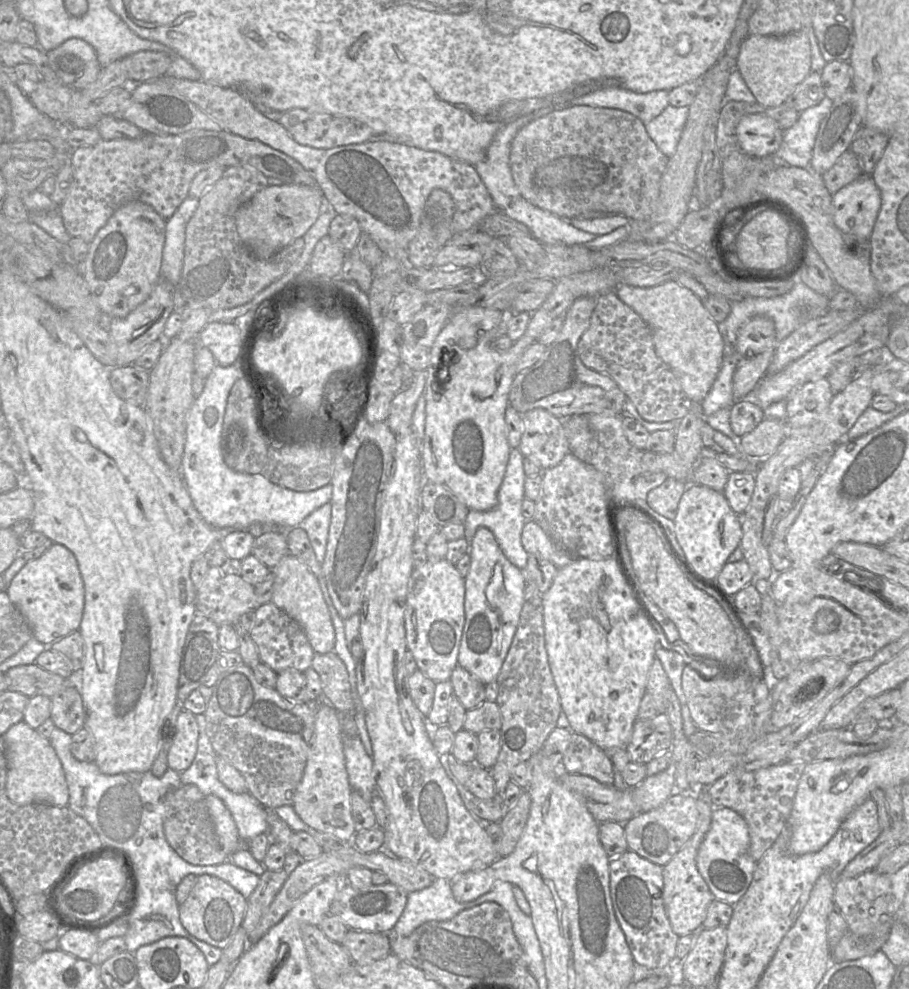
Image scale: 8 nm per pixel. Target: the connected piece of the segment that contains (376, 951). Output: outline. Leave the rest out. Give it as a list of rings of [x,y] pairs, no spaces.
[[[349,929],[341,944],[348,951],[352,962],[359,965],[371,964],[391,953],[387,933]]]

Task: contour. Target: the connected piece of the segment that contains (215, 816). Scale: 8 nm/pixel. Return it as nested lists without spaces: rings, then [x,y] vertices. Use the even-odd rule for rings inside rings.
[[[215,795],[205,796],[205,803],[219,844],[230,857],[240,846],[241,839],[231,813]]]

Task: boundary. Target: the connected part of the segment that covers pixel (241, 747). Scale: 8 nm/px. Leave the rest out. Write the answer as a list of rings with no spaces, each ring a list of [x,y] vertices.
[[[241,664],[221,673],[204,712],[206,733],[215,753],[222,756],[244,777],[247,791],[266,809],[292,805],[300,783],[314,733],[317,702],[295,702],[283,697],[276,688],[262,685],[251,667]]]

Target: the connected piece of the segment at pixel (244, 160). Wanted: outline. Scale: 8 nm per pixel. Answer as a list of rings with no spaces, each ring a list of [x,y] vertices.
[[[192,130],[177,135],[157,135],[144,133],[136,139],[101,139],[94,145],[73,150],[69,162],[73,169],[73,181],[64,201],[59,205],[59,213],[64,227],[71,237],[80,237],[91,243],[113,213],[131,201],[150,205],[165,220],[168,220],[179,205],[189,196],[192,180],[198,172],[214,165],[225,168],[243,166],[255,169],[266,177],[280,179],[284,184],[316,185],[316,180],[295,159],[259,140],[246,139],[228,131]]]

